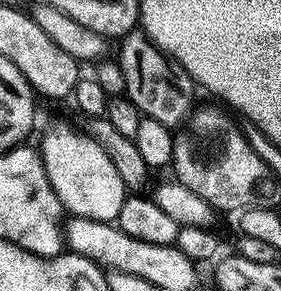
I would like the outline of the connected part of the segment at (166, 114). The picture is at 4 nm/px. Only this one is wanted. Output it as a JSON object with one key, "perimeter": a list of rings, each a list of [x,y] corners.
{"perimeter":[[[129,31],[119,38],[120,50],[116,53],[116,65],[120,68],[120,77],[124,80],[123,96],[139,107],[141,114],[158,119],[158,123],[169,127],[181,124],[180,120],[187,118],[190,113],[188,101],[176,90],[172,82],[172,73],[168,70],[170,61],[161,53],[143,32]]]}

